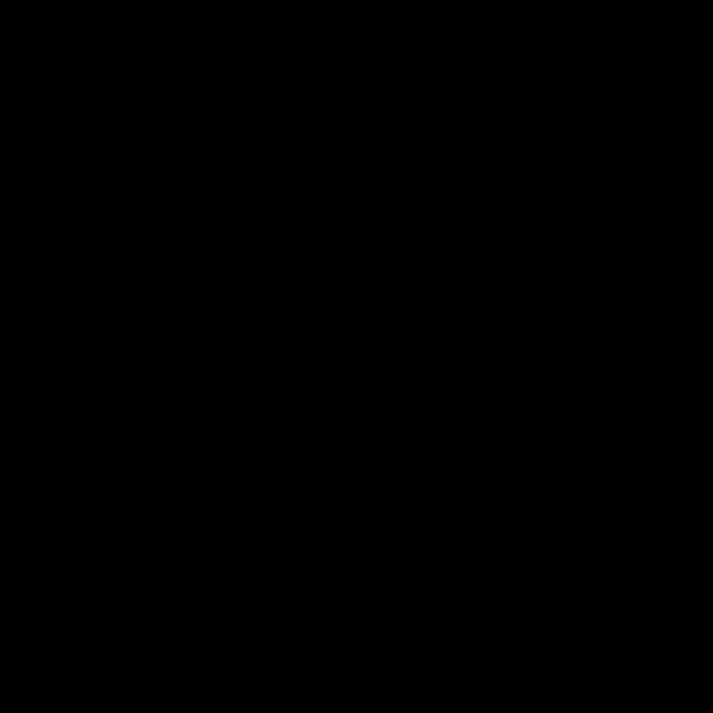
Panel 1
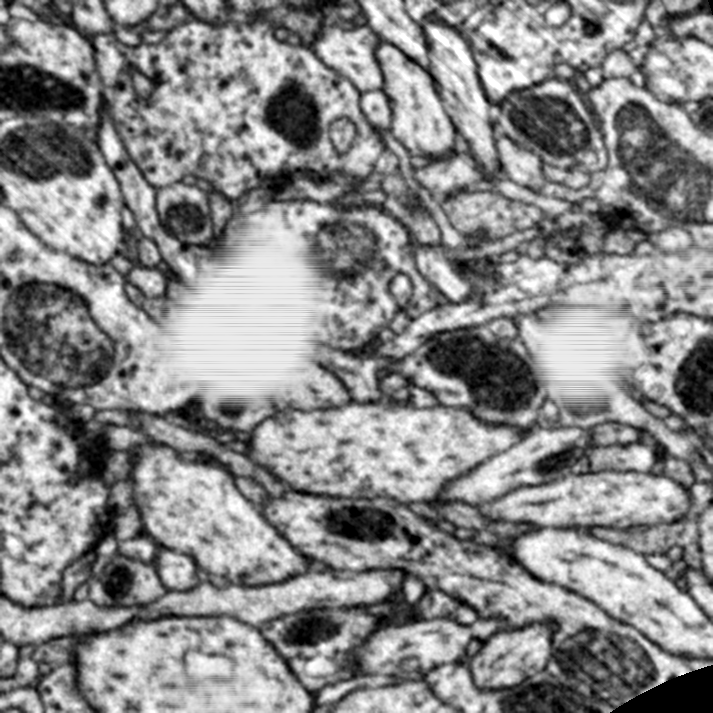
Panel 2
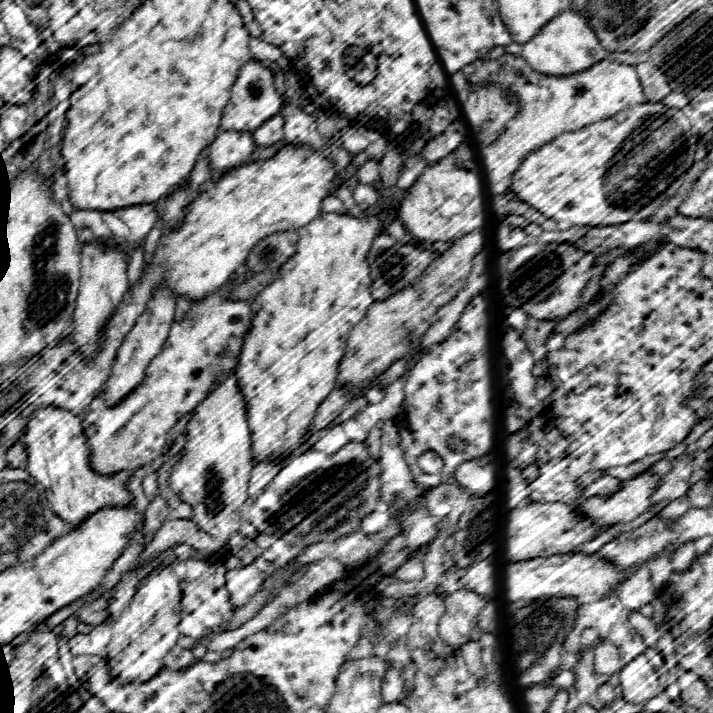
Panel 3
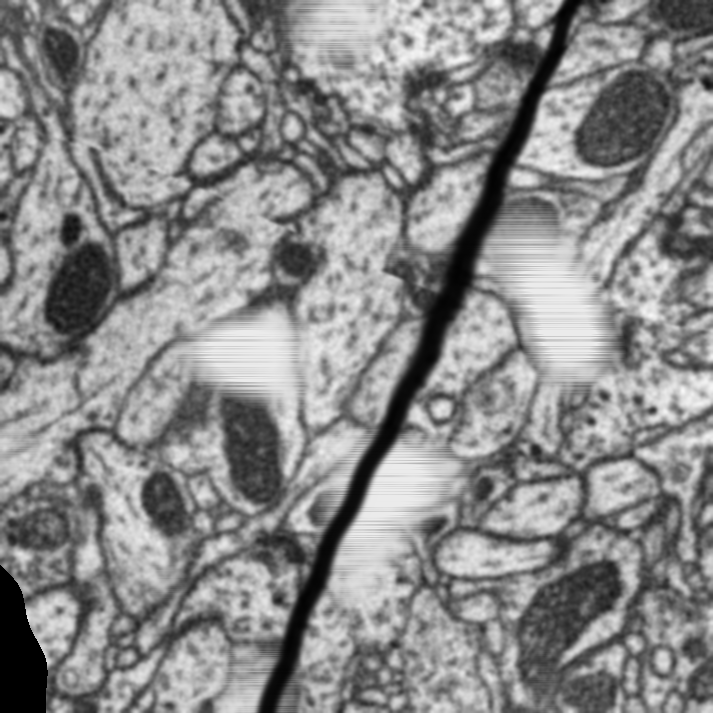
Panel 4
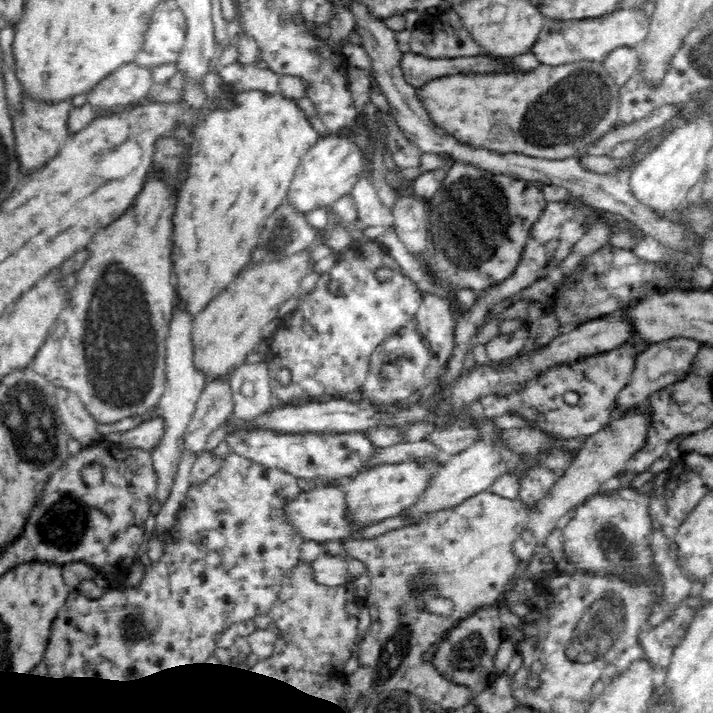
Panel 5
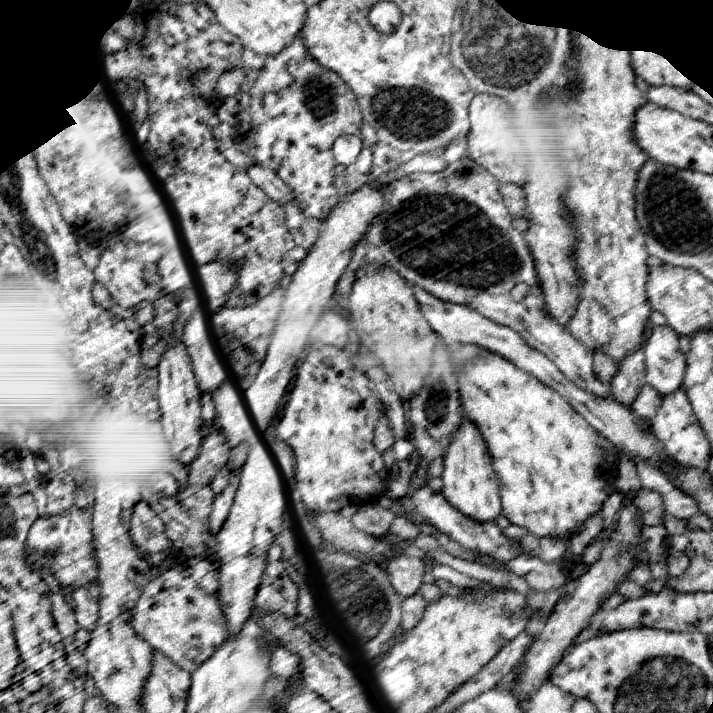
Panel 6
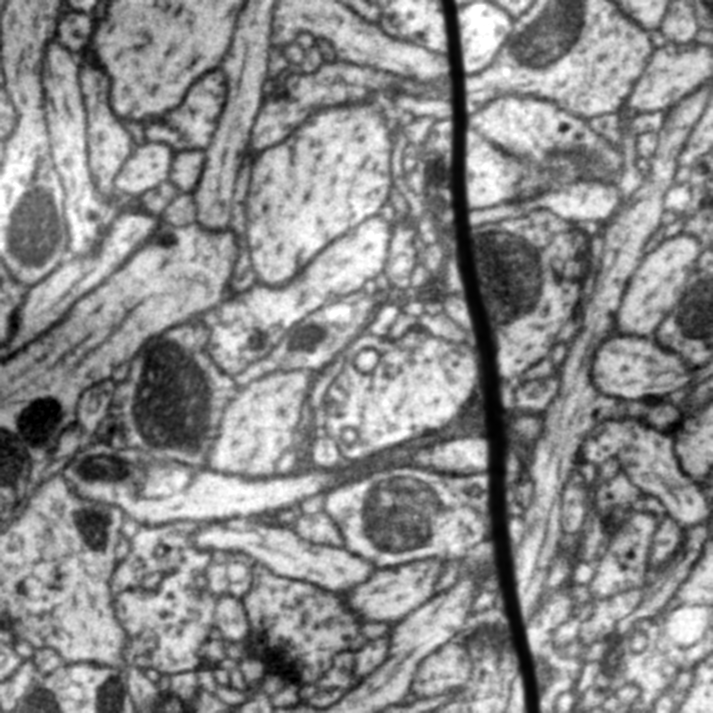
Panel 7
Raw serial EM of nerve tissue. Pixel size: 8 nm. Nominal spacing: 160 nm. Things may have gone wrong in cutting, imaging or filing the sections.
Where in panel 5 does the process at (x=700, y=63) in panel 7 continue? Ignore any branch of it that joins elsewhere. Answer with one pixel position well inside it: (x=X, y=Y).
(x=561, y=45)

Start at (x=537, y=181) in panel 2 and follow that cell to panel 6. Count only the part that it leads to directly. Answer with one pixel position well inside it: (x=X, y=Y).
(x=179, y=273)

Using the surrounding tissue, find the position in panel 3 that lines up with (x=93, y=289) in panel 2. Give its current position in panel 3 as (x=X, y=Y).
(x=507, y=165)

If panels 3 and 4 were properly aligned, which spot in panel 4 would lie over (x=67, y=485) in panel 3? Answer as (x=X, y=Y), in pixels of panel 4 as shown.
(x=104, y=495)

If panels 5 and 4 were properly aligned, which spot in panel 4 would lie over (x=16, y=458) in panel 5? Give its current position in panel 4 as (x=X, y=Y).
(x=156, y=548)

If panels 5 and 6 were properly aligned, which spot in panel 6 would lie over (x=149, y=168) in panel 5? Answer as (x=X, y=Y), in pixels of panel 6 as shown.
(x=575, y=354)

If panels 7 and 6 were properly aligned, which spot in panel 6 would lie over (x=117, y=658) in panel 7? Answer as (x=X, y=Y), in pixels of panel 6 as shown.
(x=277, y=48)

